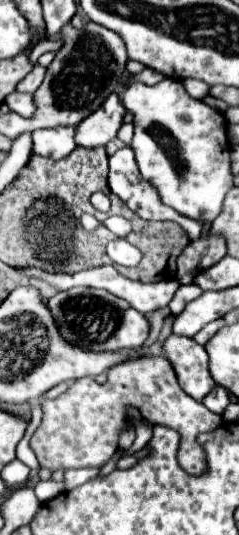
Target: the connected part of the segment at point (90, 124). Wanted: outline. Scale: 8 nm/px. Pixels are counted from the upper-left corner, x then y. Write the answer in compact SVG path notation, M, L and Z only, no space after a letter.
M114 92L108 96L108 100L98 108L98 112L92 112L82 124L76 126L76 142L78 146L92 148L98 144L108 144L112 138L116 138L120 126L124 124L126 108L118 94Z

